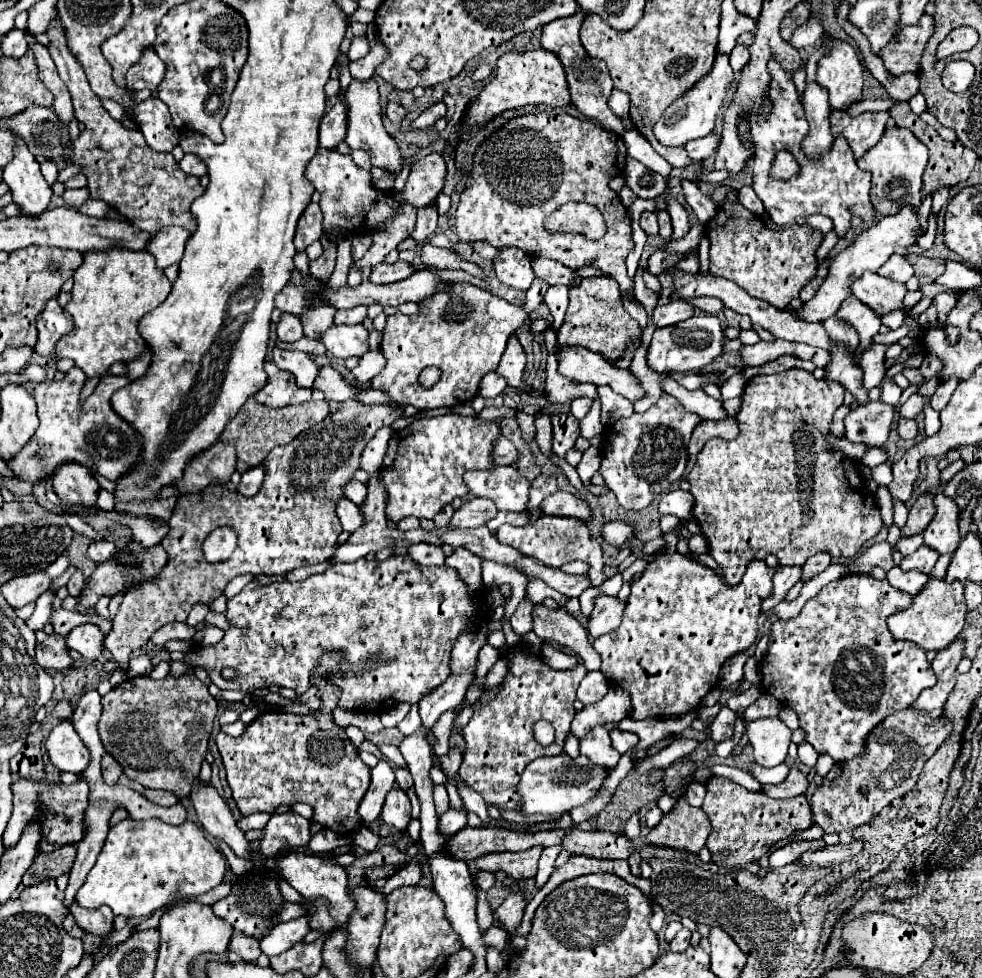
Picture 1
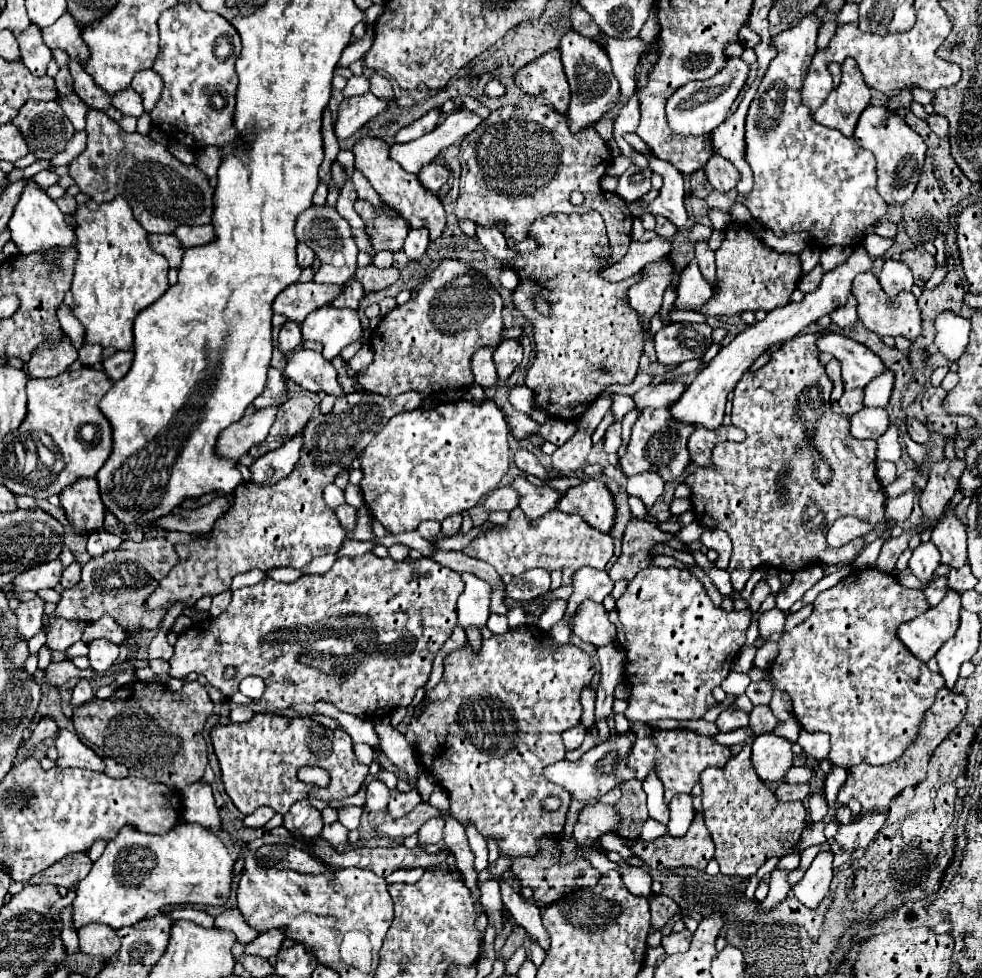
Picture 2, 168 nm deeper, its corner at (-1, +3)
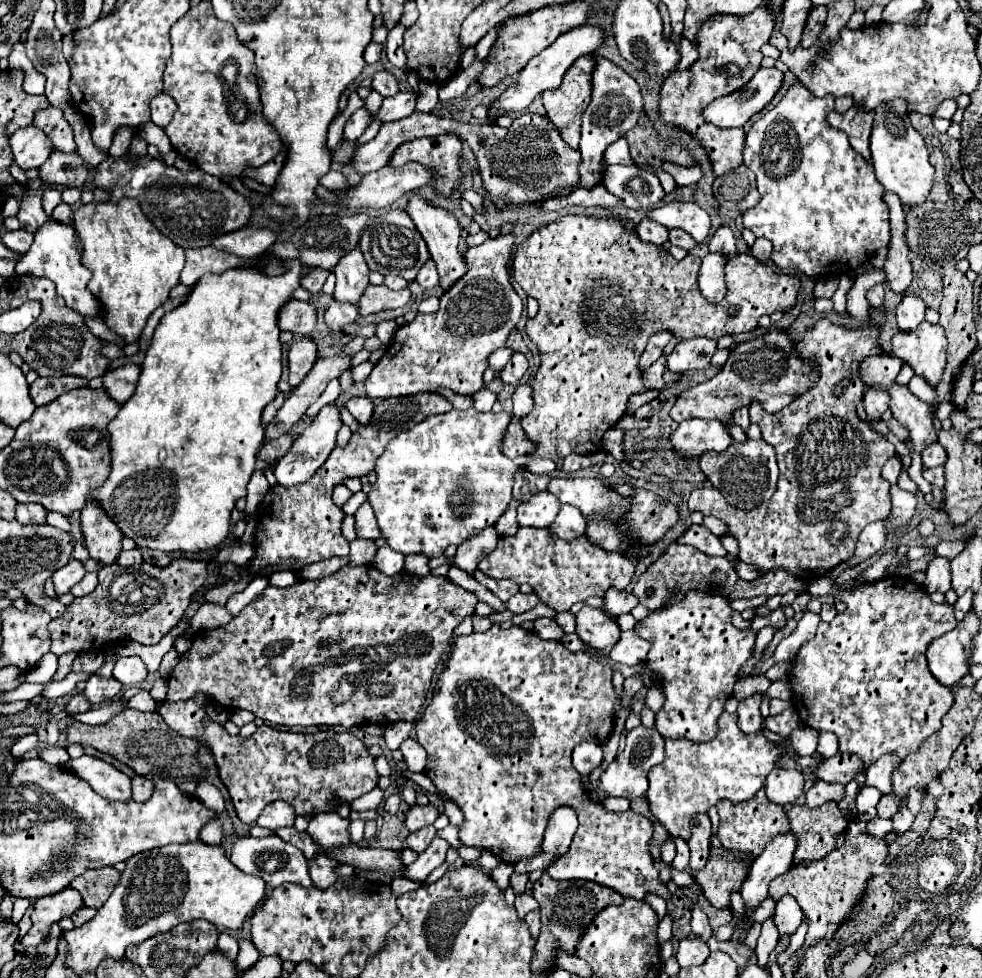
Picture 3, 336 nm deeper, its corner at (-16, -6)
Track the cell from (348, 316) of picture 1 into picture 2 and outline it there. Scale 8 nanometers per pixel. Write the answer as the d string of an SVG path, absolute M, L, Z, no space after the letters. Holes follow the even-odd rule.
M353 277L353 279L349 279L349 283L343 285L343 287L345 287L345 291L343 291L337 299L333 299L333 307L337 307L337 309L341 309L341 307L357 309L357 307L359 307L359 301L361 301L363 295L365 295L361 283Z

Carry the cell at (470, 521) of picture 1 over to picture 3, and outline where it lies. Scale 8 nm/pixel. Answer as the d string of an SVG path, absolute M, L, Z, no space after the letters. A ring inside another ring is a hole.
M538 492L528 502L520 502L518 506L518 524L520 526L534 526L534 528L548 528L556 518L560 502L550 492Z

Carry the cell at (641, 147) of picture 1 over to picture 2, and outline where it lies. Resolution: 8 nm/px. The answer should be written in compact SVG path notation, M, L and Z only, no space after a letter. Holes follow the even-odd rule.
M649 157L649 163L651 163L651 171L659 171L659 175L663 177L663 187L653 203L639 205L637 201L633 201L627 207L631 209L633 217L641 217L643 213L661 215L673 221L679 229L683 229L687 225L687 211L683 203L685 191L683 191L681 173L671 163L665 163L663 159L657 159L657 157Z

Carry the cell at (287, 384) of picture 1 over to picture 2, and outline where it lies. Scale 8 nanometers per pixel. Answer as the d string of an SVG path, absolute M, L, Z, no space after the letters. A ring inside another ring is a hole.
M269 369L267 373L267 385L265 385L265 391L253 401L253 407L255 409L261 409L261 407L267 407L271 405L273 401L285 401L287 399L287 383L285 383L285 377L281 371L277 369Z

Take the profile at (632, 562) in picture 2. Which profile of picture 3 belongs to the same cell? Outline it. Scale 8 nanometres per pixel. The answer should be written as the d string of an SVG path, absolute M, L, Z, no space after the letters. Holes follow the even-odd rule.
M672 542L666 548L666 552L662 556L658 556L658 560L654 564L650 564L646 568L646 572L638 578L632 594L638 598L638 602L642 606L652 610L652 608L660 608L662 604L666 604L664 596L672 596L680 590L682 592L704 590L704 592L712 592L712 594L718 594L724 598L756 598L756 596L770 598L776 594L786 594L788 590L804 592L804 584L800 580L796 580L794 576L790 576L788 572L784 572L782 568L772 568L766 574L762 574L760 578L746 582L746 580L738 578L736 570L732 568L732 564L726 558L710 558L710 556L702 554L700 550L696 550L694 546Z

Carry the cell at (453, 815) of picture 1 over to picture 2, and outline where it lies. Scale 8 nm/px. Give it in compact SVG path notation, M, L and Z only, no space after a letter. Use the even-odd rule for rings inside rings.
M441 817L437 819L429 819L421 831L417 833L417 839L419 839L419 845L425 847L429 843L439 843L441 841L441 835L443 835L443 827L445 827L445 821Z

